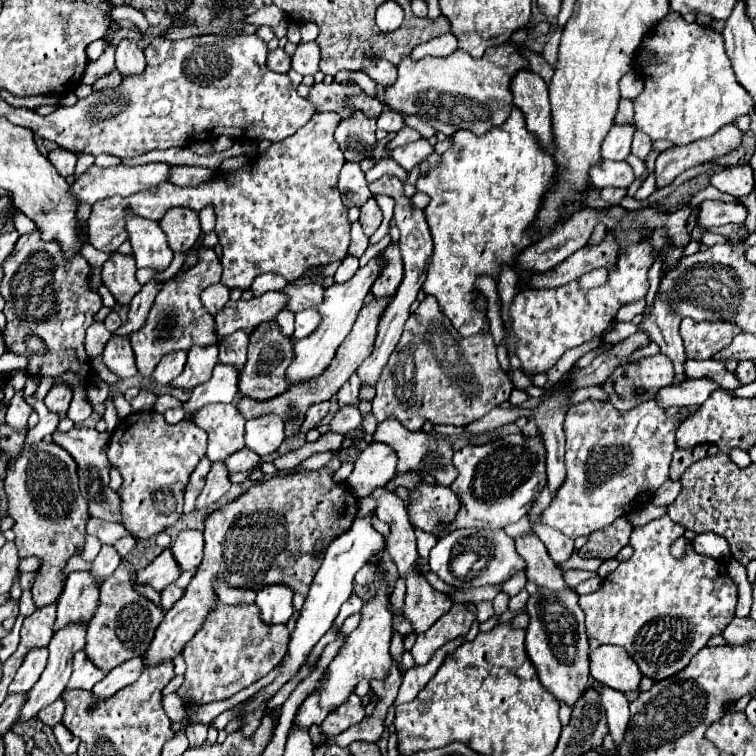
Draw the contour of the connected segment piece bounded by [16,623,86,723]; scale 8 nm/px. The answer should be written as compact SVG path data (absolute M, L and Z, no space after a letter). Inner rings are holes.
M74 623L70 627L64 627L60 631L56 631L56 635L52 637L50 645L48 645L48 651L50 651L50 657L48 657L48 665L44 669L44 673L40 675L38 683L28 691L28 699L16 719L16 723L26 723L30 719L34 719L38 715L40 709L48 707L50 703L54 703L60 693L66 689L66 683L70 679L70 673L72 673L72 655L80 649L84 649L84 637L86 637L86 625L80 625L80 623Z

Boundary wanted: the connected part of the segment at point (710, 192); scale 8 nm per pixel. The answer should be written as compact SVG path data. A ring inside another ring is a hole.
M709 185L707 188L699 191L696 195L692 197L689 204L694 208L697 209L699 204L701 204L705 200L720 200L726 202L737 203L737 198L732 197L726 193L722 193L715 187Z

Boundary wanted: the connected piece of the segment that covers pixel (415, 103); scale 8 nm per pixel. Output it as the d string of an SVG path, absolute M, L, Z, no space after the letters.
M512 41L488 49L482 59L474 59L464 51L454 51L448 57L428 55L420 61L404 57L398 65L396 83L386 89L386 105L406 115L418 115L446 137L452 137L460 129L484 135L508 119L514 107L510 83L522 69L528 69L528 61Z

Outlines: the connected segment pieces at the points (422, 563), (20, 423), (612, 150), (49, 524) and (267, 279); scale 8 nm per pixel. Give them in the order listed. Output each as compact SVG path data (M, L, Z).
M415 529L415 536L417 541L417 549L419 552L419 559L417 562L417 570L421 572L429 572L428 558L429 552L436 545L438 538L430 533L426 533L421 529Z
M23 390L16 391L6 413L6 423L14 429L22 429L27 426L30 413L32 413L32 407L24 401Z
M614 125L604 143L602 143L602 159L626 159L630 153L630 143L632 143L634 127L632 125Z
M44 441L34 443L30 449L24 449L16 457L8 459L6 493L8 493L8 503L10 503L10 517L16 521L12 529L16 533L16 545L18 545L20 557L34 555L44 561L31 589L33 601L36 607L46 607L50 603L56 603L58 597L62 595L64 579L66 579L62 571L74 553L82 553L82 547L86 541L86 521L90 519L88 503L78 489L76 463L70 457L70 453L66 453L62 447L54 443L44 443Z
M274 273L260 275L258 279L254 279L250 289L252 289L254 295L264 295L268 289L282 289L282 277L274 275Z

